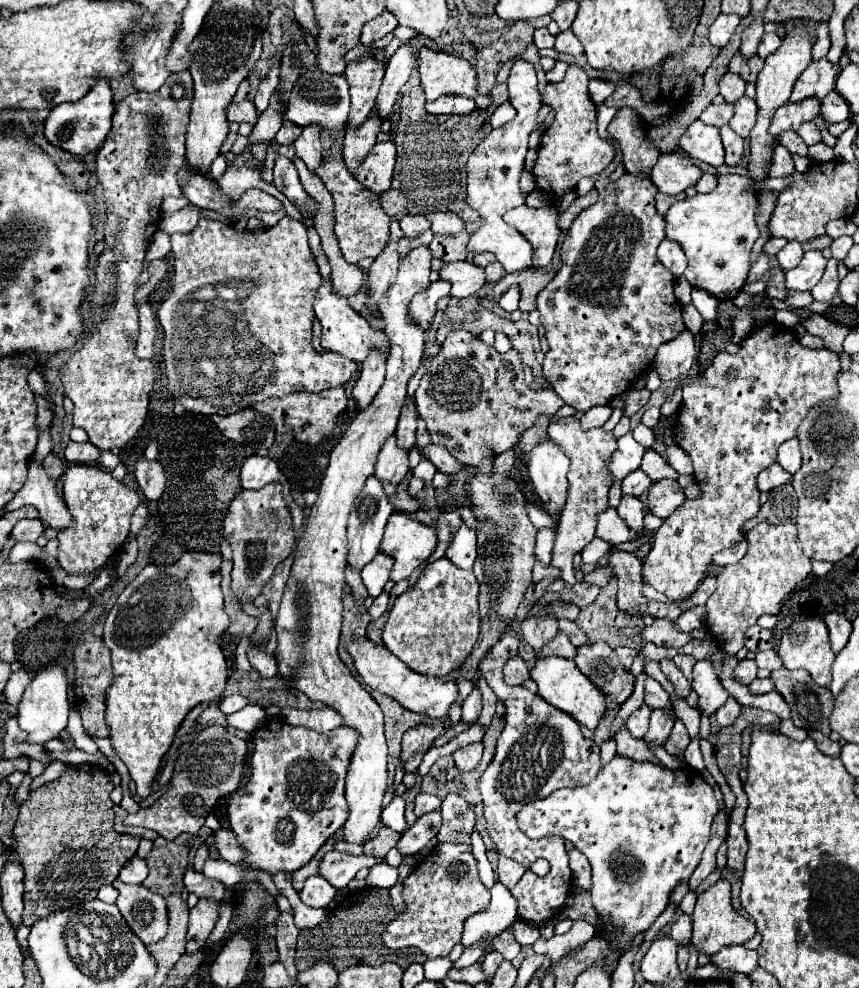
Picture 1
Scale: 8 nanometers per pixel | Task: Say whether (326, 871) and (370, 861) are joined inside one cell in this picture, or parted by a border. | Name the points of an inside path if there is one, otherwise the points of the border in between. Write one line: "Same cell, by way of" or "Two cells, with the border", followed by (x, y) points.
Same cell, by way of (348, 865)

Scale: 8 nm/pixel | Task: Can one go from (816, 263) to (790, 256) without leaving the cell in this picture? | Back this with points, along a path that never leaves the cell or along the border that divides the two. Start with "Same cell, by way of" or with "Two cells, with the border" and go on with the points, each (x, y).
Two cells, with the border (786, 271), (796, 268), (801, 263), (801, 260), (804, 256), (804, 251)

